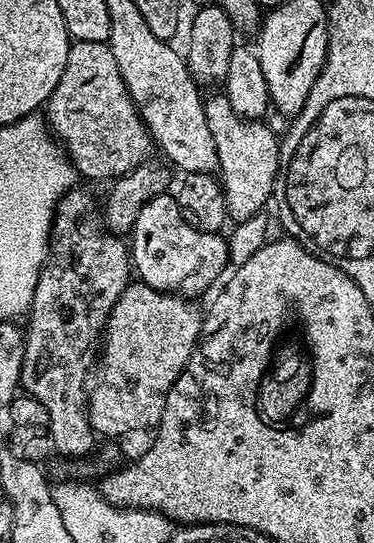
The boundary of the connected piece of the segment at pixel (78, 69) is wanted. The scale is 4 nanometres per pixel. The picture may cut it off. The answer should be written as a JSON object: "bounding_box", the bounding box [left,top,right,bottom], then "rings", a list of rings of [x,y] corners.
{"bounding_box":[44,42,151,181],"rings":[[[71,42],[64,73],[60,73],[56,89],[44,104],[44,118],[58,142],[66,148],[66,154],[81,178],[83,175],[86,179],[113,181],[151,158],[150,130],[147,129],[145,121],[138,116],[138,110],[124,85],[124,77],[120,77],[120,65],[116,65],[116,57],[112,57],[109,42]]]}

